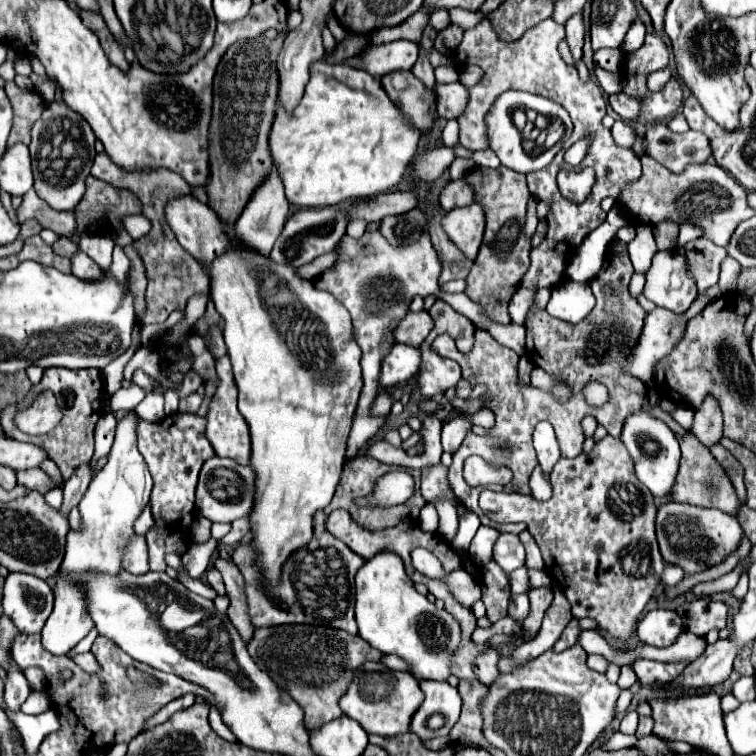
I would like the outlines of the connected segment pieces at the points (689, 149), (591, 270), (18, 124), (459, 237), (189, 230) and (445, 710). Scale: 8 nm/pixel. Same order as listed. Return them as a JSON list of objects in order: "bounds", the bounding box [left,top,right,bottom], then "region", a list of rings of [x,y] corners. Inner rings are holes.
[{"bounds":[646,124,712,172],"region":[[[652,124],[646,130],[648,156],[672,172],[682,172],[690,162],[706,162],[712,154],[710,142],[702,132],[688,130],[674,134],[666,124]]]},{"bounds":[566,206,628,282],"region":[[[614,206],[608,212],[606,222],[602,222],[600,228],[596,228],[588,238],[584,238],[580,248],[570,258],[570,264],[566,268],[566,274],[570,280],[588,282],[598,274],[598,270],[604,264],[604,254],[608,250],[608,244],[612,242],[616,234],[616,228],[626,226],[628,224],[626,220],[628,218],[624,210],[620,210],[620,206]]]},{"bounds":[6,82,46,146],"region":[[[6,82],[6,94],[8,94],[8,98],[12,102],[12,110],[14,110],[14,124],[10,130],[8,146],[14,146],[16,142],[28,144],[30,128],[36,122],[36,118],[40,118],[46,104],[38,94],[34,94],[32,90],[28,90],[28,92],[20,90],[14,82]]]},{"bounds":[442,202,486,260],"region":[[[472,202],[472,206],[450,210],[442,220],[442,228],[452,238],[452,242],[470,260],[474,260],[480,250],[484,228],[486,228],[484,206],[480,202]]]},{"bounds":[166,198,228,262],"region":[[[174,198],[172,202],[168,202],[166,206],[166,222],[172,228],[172,232],[176,234],[178,242],[196,258],[196,260],[204,260],[210,262],[212,258],[216,258],[218,254],[222,254],[228,246],[228,236],[222,230],[222,222],[220,218],[216,218],[216,212],[208,206],[198,202],[196,198]]]},{"bounds":[410,680,460,740],"region":[[[422,680],[420,688],[424,692],[424,702],[422,706],[414,712],[412,722],[410,722],[410,732],[414,732],[420,740],[430,740],[436,736],[446,736],[450,728],[456,724],[460,716],[460,694],[456,688],[452,688],[448,682],[434,682],[434,680]],[[432,714],[442,714],[444,716],[444,726],[438,730],[428,730],[426,720]]]}]

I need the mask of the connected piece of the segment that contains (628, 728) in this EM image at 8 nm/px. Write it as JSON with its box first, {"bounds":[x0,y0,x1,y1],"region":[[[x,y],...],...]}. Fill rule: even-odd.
{"bounds":[620,710,638,734],"region":[[[630,710],[630,712],[622,718],[622,722],[620,722],[620,732],[624,732],[624,734],[634,734],[634,732],[636,732],[636,726],[638,726],[638,714],[636,714],[634,710]]]}

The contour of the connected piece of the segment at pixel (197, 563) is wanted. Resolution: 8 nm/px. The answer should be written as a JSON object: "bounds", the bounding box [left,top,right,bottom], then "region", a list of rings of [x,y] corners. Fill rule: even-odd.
{"bounds":[182,538,218,578],"region":[[[210,538],[206,544],[194,544],[184,556],[182,556],[182,570],[190,576],[190,578],[202,578],[202,574],[208,568],[210,556],[214,554],[218,542],[214,538]]]}

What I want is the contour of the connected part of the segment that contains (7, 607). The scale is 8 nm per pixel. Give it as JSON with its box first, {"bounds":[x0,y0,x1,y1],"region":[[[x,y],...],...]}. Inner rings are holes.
{"bounds":[2,572,54,634],"region":[[[26,572],[8,574],[2,594],[2,608],[22,634],[40,632],[52,612],[52,604],[54,594],[48,582]]]}

